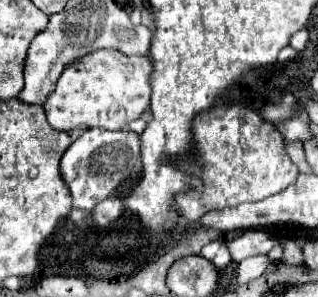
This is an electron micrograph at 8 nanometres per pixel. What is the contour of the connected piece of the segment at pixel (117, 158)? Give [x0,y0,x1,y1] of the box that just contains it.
[61,128,141,212]

